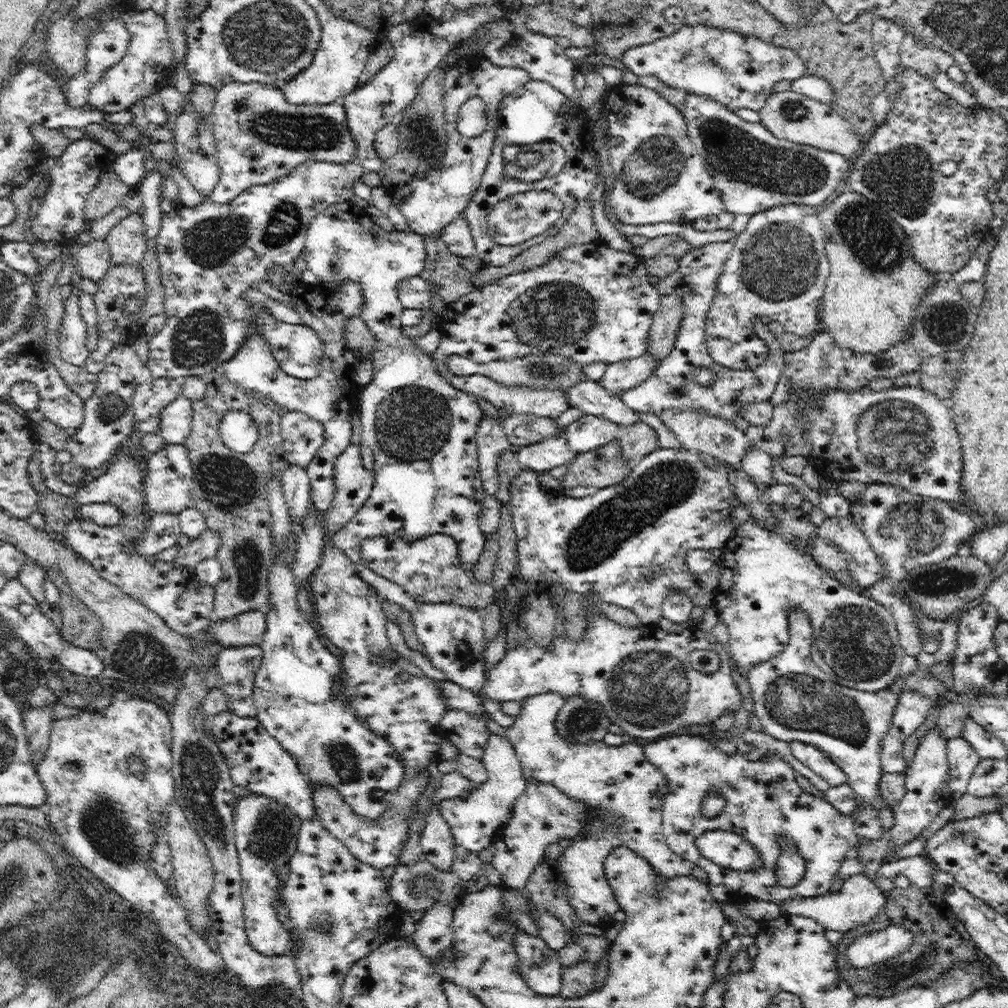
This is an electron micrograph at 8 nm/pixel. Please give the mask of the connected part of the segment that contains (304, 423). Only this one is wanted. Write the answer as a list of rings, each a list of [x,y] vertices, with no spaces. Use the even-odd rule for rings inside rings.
[[[285,411],[279,417],[286,461],[307,469],[324,444],[324,426],[302,411]]]

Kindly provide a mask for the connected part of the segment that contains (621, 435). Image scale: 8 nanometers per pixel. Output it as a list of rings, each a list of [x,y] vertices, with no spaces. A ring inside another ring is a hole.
[[[636,421],[629,425],[619,425],[617,440],[621,445],[622,457],[634,460],[638,456],[646,456],[659,448],[659,441],[652,426],[643,421]]]

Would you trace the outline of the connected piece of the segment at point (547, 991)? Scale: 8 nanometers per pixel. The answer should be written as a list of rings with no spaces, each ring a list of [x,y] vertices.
[[[523,931],[514,936],[514,949],[518,955],[517,970],[524,983],[536,994],[556,996],[562,988],[562,970],[558,953],[552,951],[539,936],[525,934]]]

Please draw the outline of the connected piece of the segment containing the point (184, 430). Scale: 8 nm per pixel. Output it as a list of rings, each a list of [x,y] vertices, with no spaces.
[[[183,393],[164,406],[159,434],[166,443],[184,445],[191,432],[192,411],[192,401]]]

